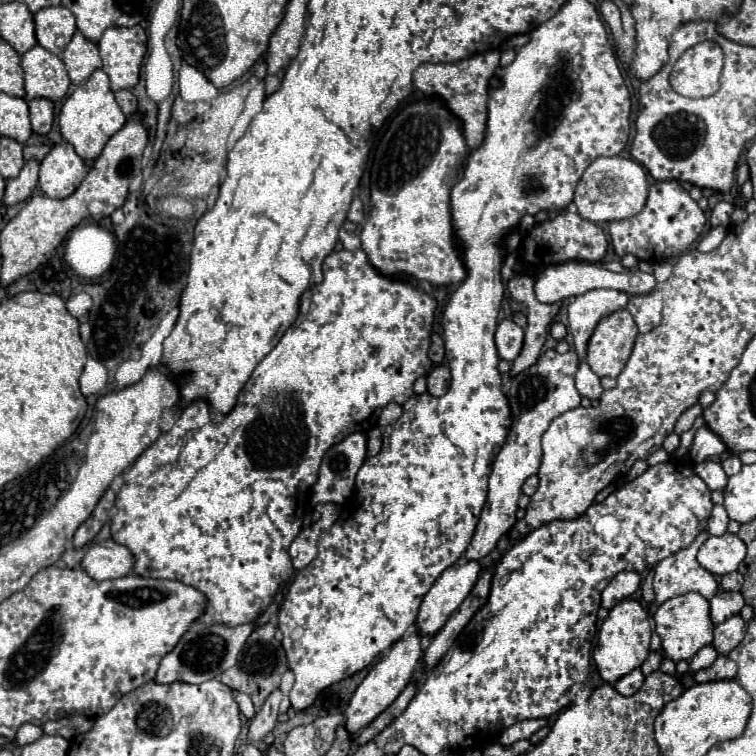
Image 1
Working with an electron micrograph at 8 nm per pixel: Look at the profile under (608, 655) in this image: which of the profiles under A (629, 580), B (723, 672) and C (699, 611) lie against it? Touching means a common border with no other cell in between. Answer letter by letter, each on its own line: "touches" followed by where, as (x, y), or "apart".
A: touches (619, 603)
B: apart
C: touches (651, 622)

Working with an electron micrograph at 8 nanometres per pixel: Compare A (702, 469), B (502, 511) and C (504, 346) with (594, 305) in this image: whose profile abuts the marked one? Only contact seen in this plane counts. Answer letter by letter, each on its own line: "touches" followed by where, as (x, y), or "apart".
A: apart
B: touches (576, 354)
C: apart

